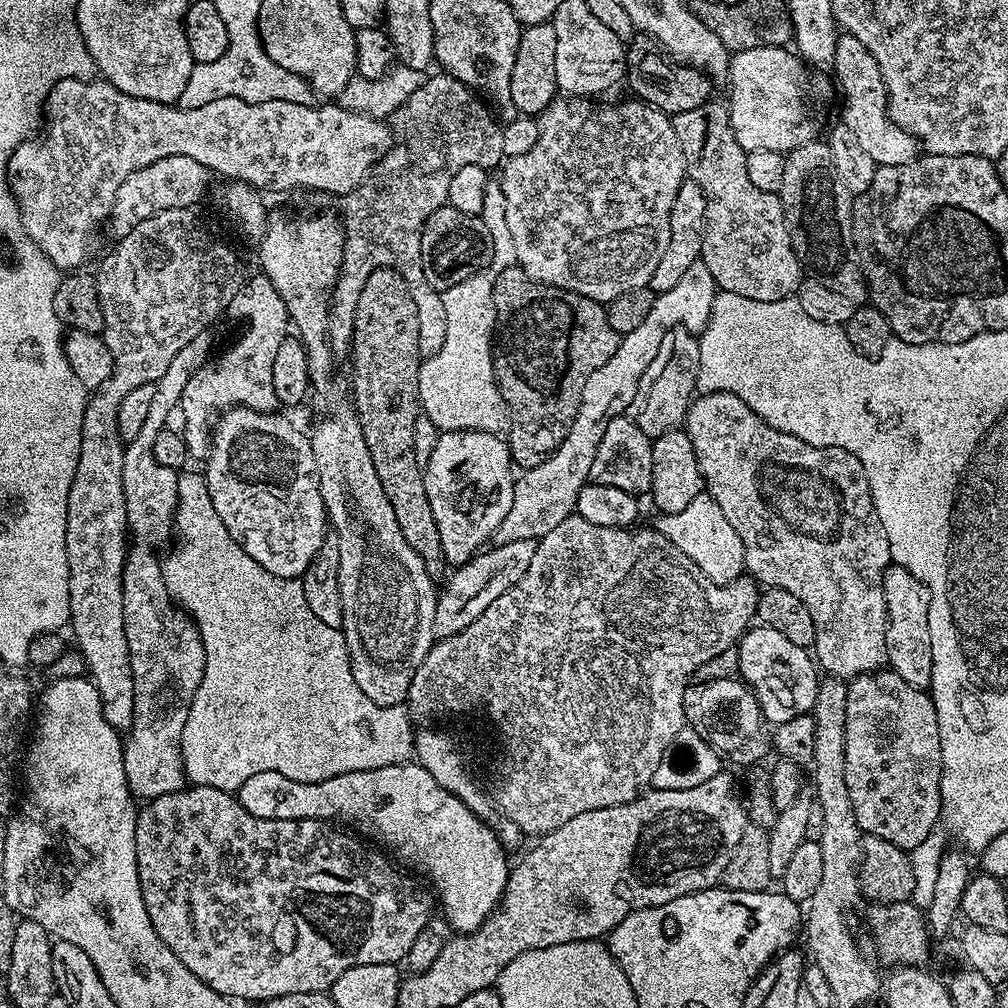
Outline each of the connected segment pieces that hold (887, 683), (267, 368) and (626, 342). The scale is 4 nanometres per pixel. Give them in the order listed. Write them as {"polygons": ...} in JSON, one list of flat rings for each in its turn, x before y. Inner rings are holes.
{"polygons":[[[891,670,867,672,865,676,855,676,848,684,846,694,846,786,850,789,850,802,854,810,854,818,858,822,861,833,878,838,886,838,886,842,894,842,894,846,911,850,917,848,940,824,940,783,942,782,942,742,938,734,938,714,934,710,931,695,925,689,910,686,906,678,902,678]],[[257,274,253,280,252,277,245,279,238,294,228,303,226,312,236,320,248,320,248,329,217,358,216,364,214,360,198,369,190,382,184,384,184,392,180,395,178,408,181,413,184,411,182,435,193,457,204,458,212,451,214,417,221,410,239,406,259,412,276,412,281,407,278,394,274,394,274,358,282,338,290,335,286,302,282,302,274,282]],[[698,262,690,266,686,274,682,274,678,286,657,295,654,306,650,306,650,314,646,314,646,319,637,328,621,335,618,350,614,350,606,366,594,370,594,374,590,374,590,379,586,381,578,414,574,414,574,422,566,438,546,458,546,462,521,471,515,477,514,502,510,502,510,514,502,518,502,526,498,526,491,538,493,545,519,540,537,541,541,536,550,534,558,522,575,513,578,490,589,483,590,465,598,451,598,442,602,442,602,434,606,434,609,422,625,415,630,402,634,402,638,382,642,374,646,374,646,366,650,366,654,354,658,354,662,338,666,338,670,328,685,328,697,334,703,332,712,318,717,291,710,270,706,270,703,262]]]}

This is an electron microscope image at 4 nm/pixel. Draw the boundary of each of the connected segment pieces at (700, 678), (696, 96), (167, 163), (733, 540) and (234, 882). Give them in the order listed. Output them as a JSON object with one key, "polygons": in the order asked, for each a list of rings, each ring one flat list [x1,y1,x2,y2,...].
{"polygons":[[[735,647,722,650,718,658,710,658,689,680,684,691,684,718,687,727,693,728,725,761,743,766,756,766,767,752,766,721,760,715,760,704,752,689,740,674,740,653]],[[637,32,626,44,626,84,632,87,631,95,644,101,651,108,665,112,674,117,686,110,709,103,714,87,713,81,705,72,691,68,688,64,679,64,665,54,653,36]],[[171,156,162,158,150,166,142,166,142,170,134,170,118,186,118,194,114,198,114,206,110,217,113,237,119,238,130,234,138,222,146,222,154,214,162,210,174,210,175,208,192,208,208,192,208,187,214,181,213,173,206,166,194,162,194,158,185,156]],[[702,494,694,498,694,502,686,506,686,510,678,510,678,514,669,516,660,514,655,518,656,531,670,538,670,542,674,542,674,546,678,546,682,554,686,554,686,558,705,581,733,584,738,577,745,575,742,538,738,538,734,526,730,526,726,514,722,514,722,509,718,507,718,502,714,502,712,496]],[[201,784,185,786,180,792,162,794,147,801,136,813,136,861,140,871,142,902,146,902,146,910,150,914,154,930,158,930,158,938,162,938,162,942,166,942,166,946,170,946,170,950,178,954,182,966,186,966,190,974,210,986,210,990,214,990,219,996,235,998,237,1001,240,999,263,1002,278,998,282,994,328,992,334,982,338,982,338,978,342,978,342,974,346,974,346,970,350,970,352,966,399,965,407,957,410,946,414,946,414,938,418,938,418,934,422,934,422,930,429,927,432,904,434,908,433,897,423,883,415,884,411,875,403,876,399,872,401,869,383,851,375,847,367,848,362,841,355,840,339,830,344,831,322,820,254,818,254,814,247,812,233,793]]]}

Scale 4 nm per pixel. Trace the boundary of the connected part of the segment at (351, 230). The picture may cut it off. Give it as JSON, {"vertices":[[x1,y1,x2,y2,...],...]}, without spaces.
{"vertices":[[447,74,439,75,429,75,424,84,414,94,410,94,410,98,406,98,406,102,398,106,398,110,394,110,390,117,394,141,392,147,381,160,373,164,364,183,359,184,353,192,347,193,341,199,344,200,340,204,341,213,339,212,344,229,344,257,336,286,332,289,332,303,326,309,326,339,331,344,333,353,349,351,358,294,362,286,366,286,366,278,370,278,370,274,376,268,398,270,402,275,409,277,414,285,412,293,418,308,421,357,433,356,442,346,442,342,446,342,446,310,442,307,440,292,424,281,424,271,420,265,422,230,426,226,426,218,430,218,434,210,448,204,450,178,454,178,454,174,458,174,462,166,477,164,485,170,492,170,496,163,497,167,505,159,505,154,502,150,504,129,501,121,494,115,493,109,462,82]]}

